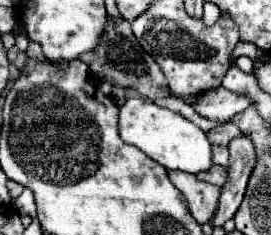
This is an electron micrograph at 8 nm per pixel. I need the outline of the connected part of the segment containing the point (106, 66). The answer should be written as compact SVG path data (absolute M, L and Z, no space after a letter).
M108 18L106 32L104 32L100 44L92 52L82 54L80 60L88 62L88 66L94 74L104 74L106 82L114 82L122 88L134 88L146 100L156 100L156 98L168 98L170 96L170 90L166 86L166 78L162 74L162 68L158 66L158 62L154 62L152 56L148 56L142 50L136 36L132 34L132 28L130 28L128 20L122 20L120 24L116 24L112 18Z

